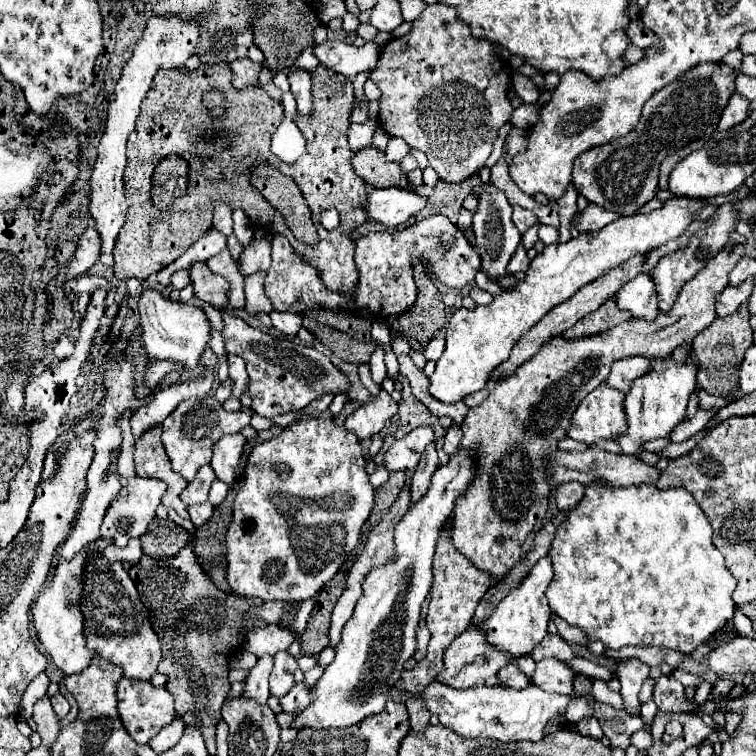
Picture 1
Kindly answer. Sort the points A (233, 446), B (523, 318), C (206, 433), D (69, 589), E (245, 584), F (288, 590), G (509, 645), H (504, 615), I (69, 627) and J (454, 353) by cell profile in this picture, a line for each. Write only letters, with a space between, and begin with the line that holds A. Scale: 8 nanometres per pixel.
A
B J
C
D I
E F
G H

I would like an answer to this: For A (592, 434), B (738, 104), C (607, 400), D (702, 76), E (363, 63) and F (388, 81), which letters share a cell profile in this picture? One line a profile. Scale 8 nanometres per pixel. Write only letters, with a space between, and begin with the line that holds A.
A C
B
D
E
F

